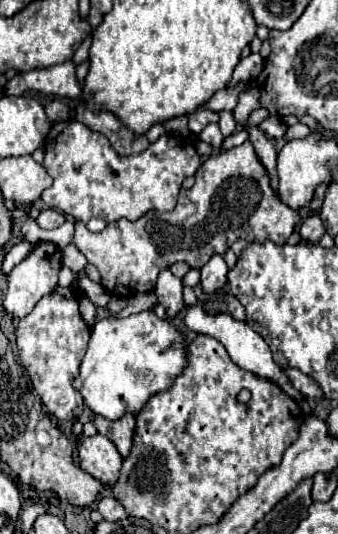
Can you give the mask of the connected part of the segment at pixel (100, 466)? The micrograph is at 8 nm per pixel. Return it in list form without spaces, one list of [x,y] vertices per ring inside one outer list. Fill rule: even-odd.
[[[97,433],[95,437],[87,437],[79,447],[79,459],[81,469],[93,475],[97,481],[105,485],[115,485],[119,481],[123,459],[115,443],[111,443],[111,439],[105,435]]]

